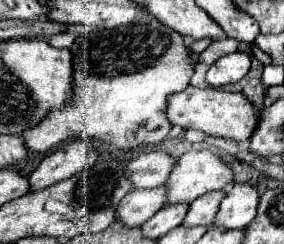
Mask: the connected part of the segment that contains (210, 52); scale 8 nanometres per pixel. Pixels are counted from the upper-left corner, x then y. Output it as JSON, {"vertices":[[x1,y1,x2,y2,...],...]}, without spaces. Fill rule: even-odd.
{"vertices":[[223,39,223,41,213,41,197,59,199,63,213,65,221,55,227,55,231,51,237,51,237,41,235,39]]}

